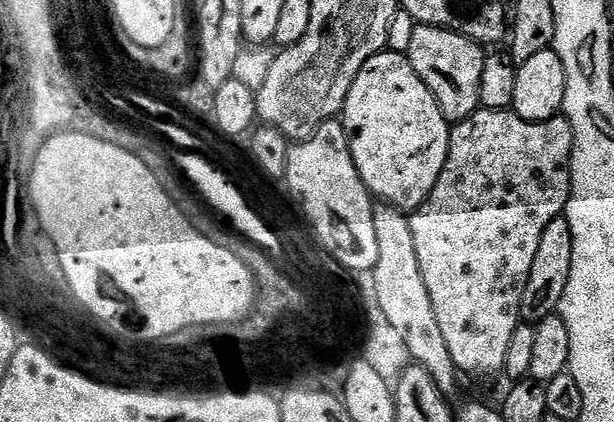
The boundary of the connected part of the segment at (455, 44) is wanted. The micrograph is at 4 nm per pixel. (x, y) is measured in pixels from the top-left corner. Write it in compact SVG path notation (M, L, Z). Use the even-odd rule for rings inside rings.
M416 25L405 53L413 64L413 72L421 76L425 88L433 92L433 100L441 108L448 122L463 122L480 109L481 68L485 57L484 47L452 30L436 26Z

